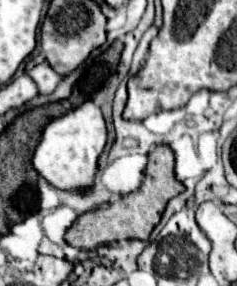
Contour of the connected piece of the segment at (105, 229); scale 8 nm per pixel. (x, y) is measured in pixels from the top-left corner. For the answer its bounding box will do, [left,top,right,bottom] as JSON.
[64,146,184,250]

